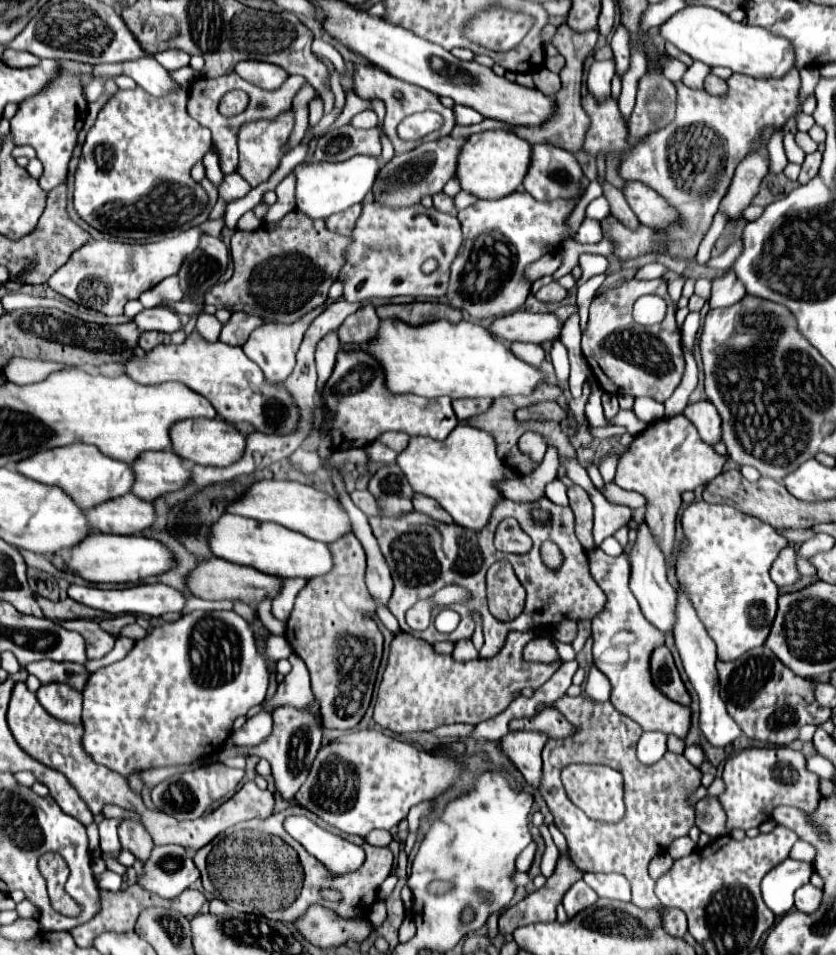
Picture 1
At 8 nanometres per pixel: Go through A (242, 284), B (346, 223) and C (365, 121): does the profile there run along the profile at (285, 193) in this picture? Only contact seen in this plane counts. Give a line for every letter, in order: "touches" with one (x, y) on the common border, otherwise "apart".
A: touches (280, 220)
B: apart
C: apart

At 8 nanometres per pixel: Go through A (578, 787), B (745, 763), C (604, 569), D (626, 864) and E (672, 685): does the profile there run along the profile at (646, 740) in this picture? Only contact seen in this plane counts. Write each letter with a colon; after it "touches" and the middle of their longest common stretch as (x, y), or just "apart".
A: apart
B: apart
C: touches (657, 730)
D: touches (638, 758)
E: apart

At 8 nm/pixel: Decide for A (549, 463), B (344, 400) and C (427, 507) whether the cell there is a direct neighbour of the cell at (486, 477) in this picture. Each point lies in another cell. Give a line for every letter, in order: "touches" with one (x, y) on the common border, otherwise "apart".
A: touches (501, 488)
B: touches (436, 439)
C: touches (439, 504)

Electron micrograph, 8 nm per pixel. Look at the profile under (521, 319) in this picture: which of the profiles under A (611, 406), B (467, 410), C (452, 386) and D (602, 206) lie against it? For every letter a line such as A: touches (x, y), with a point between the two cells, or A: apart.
A: apart
B: apart
C: touches (495, 335)
D: apart

